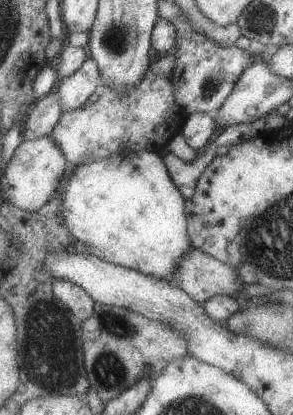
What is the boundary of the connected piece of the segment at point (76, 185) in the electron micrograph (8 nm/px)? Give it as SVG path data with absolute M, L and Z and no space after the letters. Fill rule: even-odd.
M123 148L122 150L113 152L113 155L94 161L92 164L79 164L78 168L75 167L75 169L70 166L67 170L67 177L68 182L59 193L62 197L62 216L64 217L68 232L71 233L72 241L79 240L80 243L82 242L87 247L87 251L118 266L131 268L168 282L175 280L175 272L178 269L179 262L182 256L186 256L192 250L192 243L188 234L187 212L185 207L186 199L181 195L175 183L173 183L164 159L159 155L159 152L129 148L128 153L126 153L126 149Z

